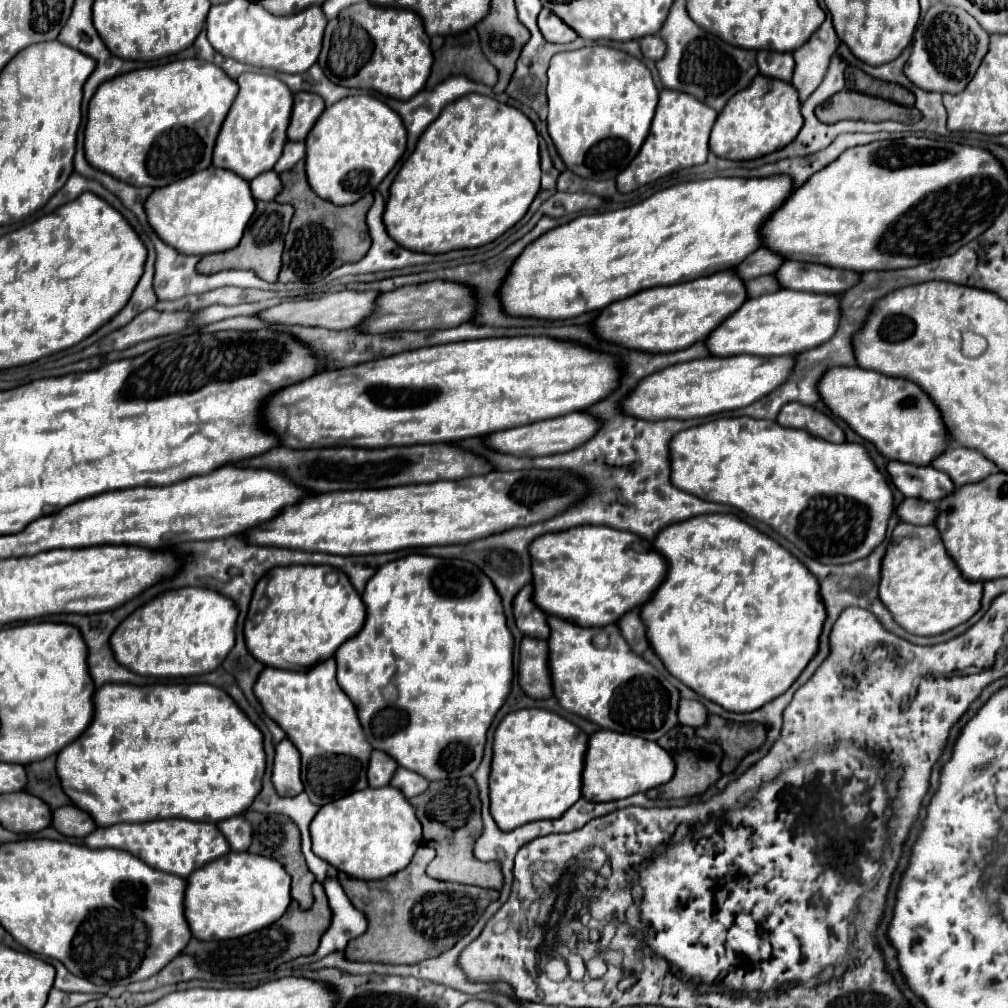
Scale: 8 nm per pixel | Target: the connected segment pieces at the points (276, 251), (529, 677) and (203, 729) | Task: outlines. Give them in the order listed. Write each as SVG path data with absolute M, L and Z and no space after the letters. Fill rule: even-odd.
M256 201L256 211L244 231L242 241L230 251L202 257L196 265L196 271L202 275L212 275L224 269L246 269L246 271L256 273L264 281L270 281L270 283L276 281L278 271L280 271L280 257L284 249L284 235L288 233L290 219L292 219L292 205L282 205L276 201Z
M532 637L522 639L518 683L522 691L532 699L546 699L552 695L546 641L536 641Z
M174 683L174 685L102 685L94 691L94 715L88 729L70 745L66 745L56 759L56 773L62 785L62 791L70 797L70 801L78 807L88 811L96 825L108 827L114 823L136 823L136 821L154 821L154 819L168 819L168 817L184 817L192 821L208 821L218 823L234 815L242 815L252 803L252 797L260 791L260 781L266 771L266 753L264 753L264 739L258 727L236 707L230 695L222 689L208 685L208 683Z

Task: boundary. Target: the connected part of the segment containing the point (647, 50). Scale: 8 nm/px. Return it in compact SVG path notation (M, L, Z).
M650 35L650 37L640 39L640 47L642 47L642 55L648 59L654 59L654 61L658 61L666 51L666 45L664 45L662 37L658 37L658 35Z

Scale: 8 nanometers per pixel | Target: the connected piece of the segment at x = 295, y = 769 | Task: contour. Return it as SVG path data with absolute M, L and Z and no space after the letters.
M288 739L276 745L272 783L280 797L294 797L304 789L300 779L300 753Z

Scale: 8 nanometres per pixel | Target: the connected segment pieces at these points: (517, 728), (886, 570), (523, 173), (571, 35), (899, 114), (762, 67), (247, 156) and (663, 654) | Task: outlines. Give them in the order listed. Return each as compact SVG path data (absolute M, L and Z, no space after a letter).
M518 709L508 713L494 733L494 757L490 765L490 813L502 831L512 831L538 819L556 819L582 797L582 767L588 735L546 709Z
M898 523L890 535L890 545L882 559L878 597L908 633L940 635L968 621L982 599L982 583L968 581L946 553L934 525Z
M472 93L452 101L426 133L420 135L416 149L402 163L390 187L390 197L382 221L388 235L404 249L424 253L448 253L454 249L472 249L500 237L518 223L540 191L540 155L538 133L532 121L516 107L498 103L492 97Z
M550 9L540 11L538 27L540 27L544 39L550 43L570 43L578 37L576 31L570 29L568 25L564 25L564 21L560 17L556 17Z
M840 91L824 101L816 115L822 123L836 123L842 119L862 119L862 121L900 121L900 123L918 123L922 119L916 107L900 107L884 99L862 95L856 91Z
M758 51L756 63L759 73L780 79L780 81L790 81L794 73L794 59L792 53L778 53L778 51Z
M242 73L236 83L240 89L218 133L212 165L252 181L256 175L270 171L272 165L280 159L280 149L284 147L292 113L292 93L282 81L262 73Z
M734 515L692 517L664 527L652 547L666 559L668 573L654 595L640 607L652 651L670 675L698 695L736 713L756 711L782 695L808 665L824 623L820 587L804 565L774 539Z

